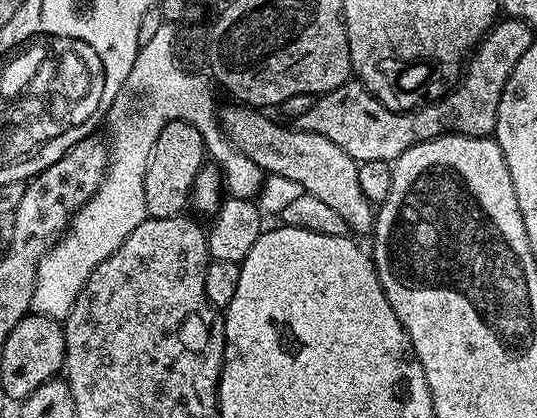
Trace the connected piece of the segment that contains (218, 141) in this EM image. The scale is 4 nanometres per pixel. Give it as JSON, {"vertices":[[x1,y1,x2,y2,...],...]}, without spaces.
{"vertices":[[164,24,161,28,157,28,157,32,151,37,149,44,140,46,137,60,133,60,133,72,129,72,129,80,125,80,121,92,111,104,111,111,105,116,105,127,107,126,108,134,106,137,109,139,107,175,92,198,76,212,67,233,39,262,31,301,31,309,34,313,60,320,67,319,81,288,85,288,85,284,97,268,97,264,101,264,101,260,105,260,113,252,117,252,117,248,127,239,129,232,133,232,133,228,137,228,137,224,141,224,148,217,145,208,145,168,149,156,153,152,153,144,157,144,157,136,161,136,161,128,165,128,165,124,188,122,199,128,206,153,210,157,211,154,215,157,212,158,214,165,219,167,226,193,230,197,255,200,262,192,265,171,257,164,253,164,253,160,249,160,249,156,245,156,245,152,238,150,223,133,220,111,211,107,211,98,204,81,179,73,178,67,175,67,175,62,172,61,171,42,171,30]]}

